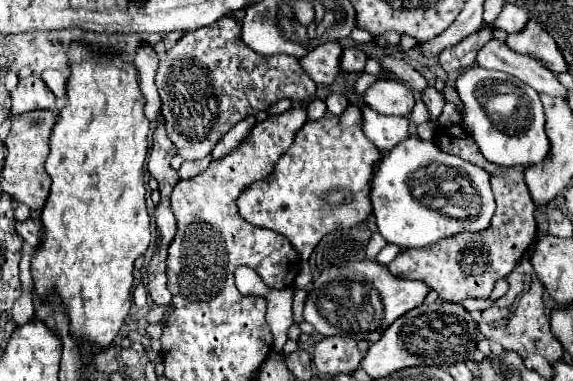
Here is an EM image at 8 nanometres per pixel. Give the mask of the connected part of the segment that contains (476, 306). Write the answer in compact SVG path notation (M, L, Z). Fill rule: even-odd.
M469 298L463 302L464 308L471 314L475 322L480 321L480 314L483 309L488 309L493 305L493 301L482 298ZM473 313L478 313L476 316Z

